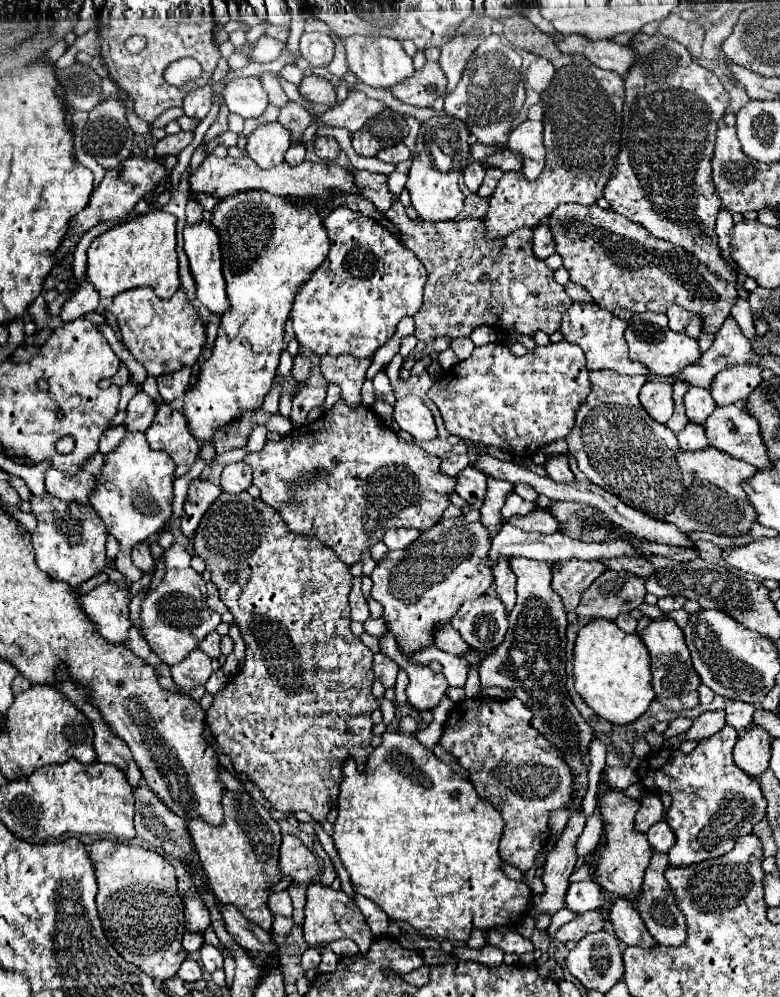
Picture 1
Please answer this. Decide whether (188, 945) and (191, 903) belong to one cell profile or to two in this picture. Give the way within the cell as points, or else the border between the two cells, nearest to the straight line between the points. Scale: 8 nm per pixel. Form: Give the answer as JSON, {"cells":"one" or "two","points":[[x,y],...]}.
{"cells":"two","points":[[185,931],[191,932],[192,934],[203,935]]}

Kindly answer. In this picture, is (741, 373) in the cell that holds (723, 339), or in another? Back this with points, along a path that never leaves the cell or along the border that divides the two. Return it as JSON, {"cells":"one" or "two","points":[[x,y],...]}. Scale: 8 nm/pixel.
{"cells":"two","points":[[710,388],[716,374],[726,368],[726,366],[750,363],[753,359]]}

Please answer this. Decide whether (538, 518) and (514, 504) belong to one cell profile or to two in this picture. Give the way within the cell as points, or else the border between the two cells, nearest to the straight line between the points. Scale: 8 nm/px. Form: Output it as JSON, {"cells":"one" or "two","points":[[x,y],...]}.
{"cells":"two","points":[[503,520],[511,518],[515,515],[525,516],[526,514],[530,514],[530,512],[534,509],[535,505]]}

